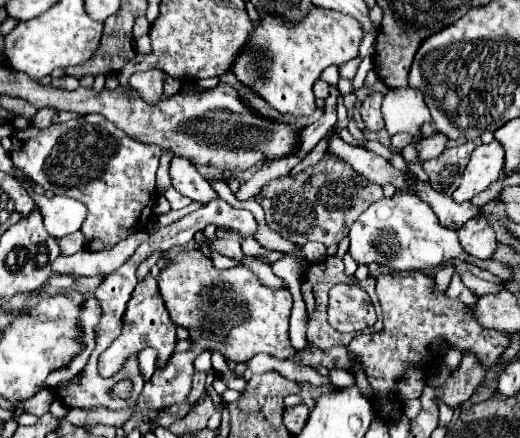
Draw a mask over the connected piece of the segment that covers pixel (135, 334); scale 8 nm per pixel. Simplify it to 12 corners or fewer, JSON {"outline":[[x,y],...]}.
{"outline":[[148,274],[130,298],[122,334],[98,359],[112,378],[142,348],[162,368],[176,346],[158,282]]}

